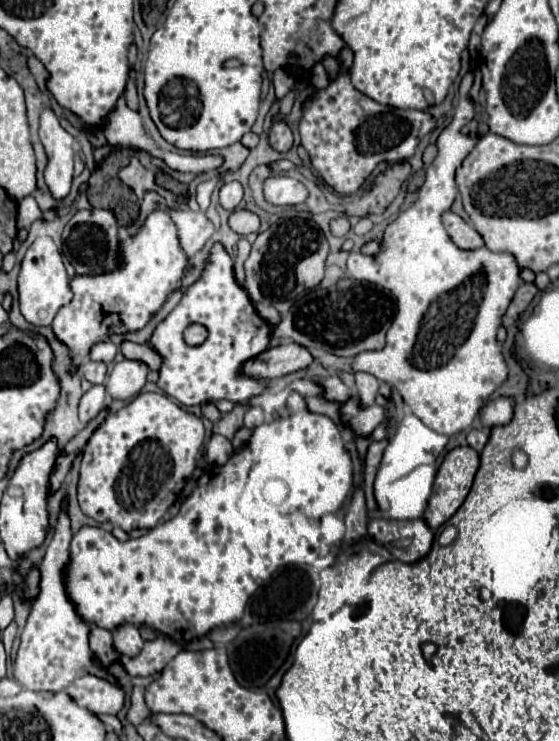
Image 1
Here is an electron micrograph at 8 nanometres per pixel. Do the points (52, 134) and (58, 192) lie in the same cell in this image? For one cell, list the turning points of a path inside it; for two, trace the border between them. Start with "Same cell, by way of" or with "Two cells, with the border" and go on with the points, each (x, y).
Same cell, by way of (59, 154), (64, 178)

